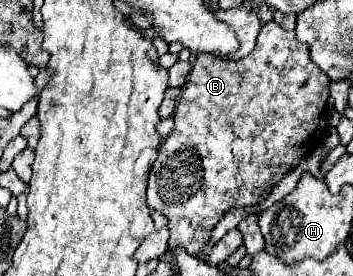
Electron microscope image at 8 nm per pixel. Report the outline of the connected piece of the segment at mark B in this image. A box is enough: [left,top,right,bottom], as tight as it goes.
[147,22,329,256]

